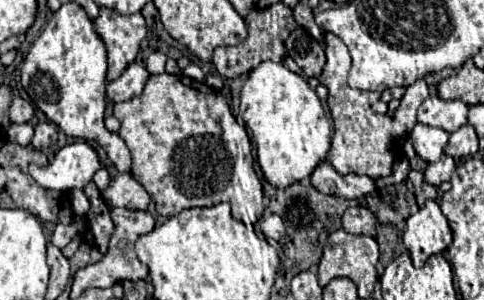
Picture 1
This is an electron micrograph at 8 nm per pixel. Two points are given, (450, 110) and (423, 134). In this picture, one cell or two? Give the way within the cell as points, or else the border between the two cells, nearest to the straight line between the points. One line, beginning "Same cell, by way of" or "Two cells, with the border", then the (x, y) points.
Two cells, with the border (418, 123), (430, 125), (430, 127), (444, 129), (444, 131), (447, 131), (451, 134)

